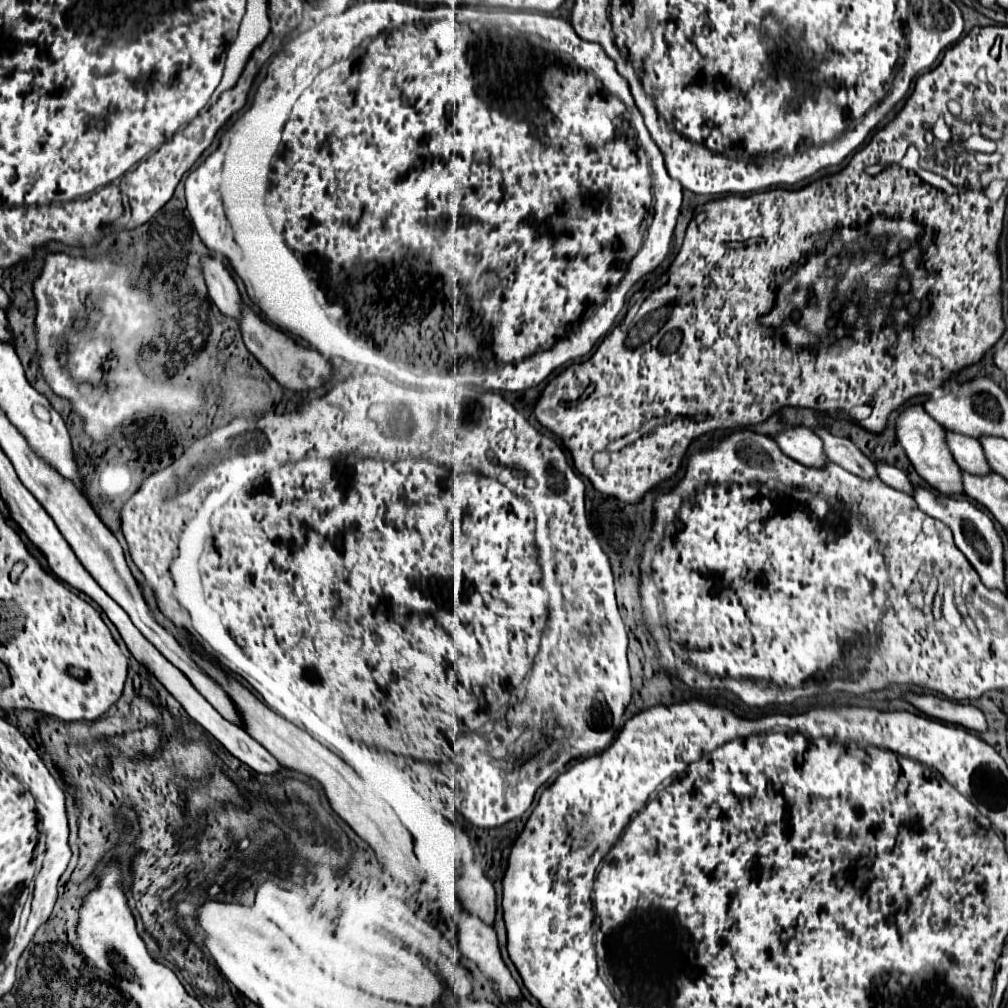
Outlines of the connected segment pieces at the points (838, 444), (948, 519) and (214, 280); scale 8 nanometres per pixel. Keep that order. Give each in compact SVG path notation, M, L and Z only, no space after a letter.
M815 425L811 429L821 441L823 441L823 451L829 457L829 461L841 465L843 469L847 469L849 473L861 475L861 477L875 477L875 465L871 459L867 459L849 439L845 437L837 437L831 435L829 429Z
M913 485L913 499L917 503L917 507L927 513L929 517L933 519L939 519L943 521L951 533L953 533L953 539L955 539L955 545L957 549L967 557L967 561L973 565L973 569L977 571L977 575L981 577L983 585L985 587L991 587L991 589L1001 589L1005 593L1005 581L1003 581L1003 543L1001 543L1001 537L997 535L995 527L993 527L993 521L983 513L979 511L969 499L965 497L955 497L955 495L943 495L943 493L937 493L935 491L929 491L925 487L919 487L919 485Z
M205 255L205 257L201 257L201 267L203 267L205 283L207 283L213 303L221 309L223 315L237 319L239 311L241 311L241 295L239 295L237 285L233 281L227 265L223 263L223 259Z

